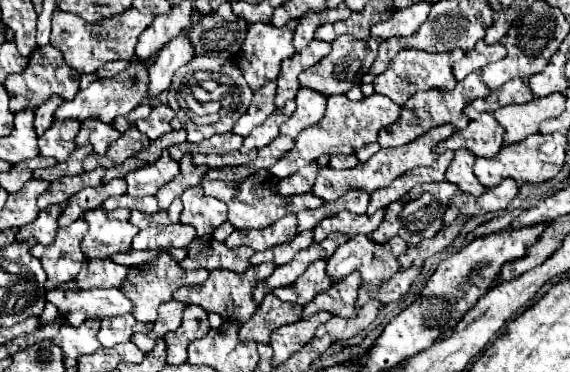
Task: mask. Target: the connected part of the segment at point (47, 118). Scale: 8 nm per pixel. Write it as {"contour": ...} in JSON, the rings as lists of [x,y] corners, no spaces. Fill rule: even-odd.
{"contour":[[[52,96],[48,98],[48,102],[40,104],[36,108],[36,118],[34,118],[34,126],[36,126],[36,132],[38,134],[44,134],[44,130],[48,130],[54,122],[54,110],[62,104],[64,100],[60,96]]]}

